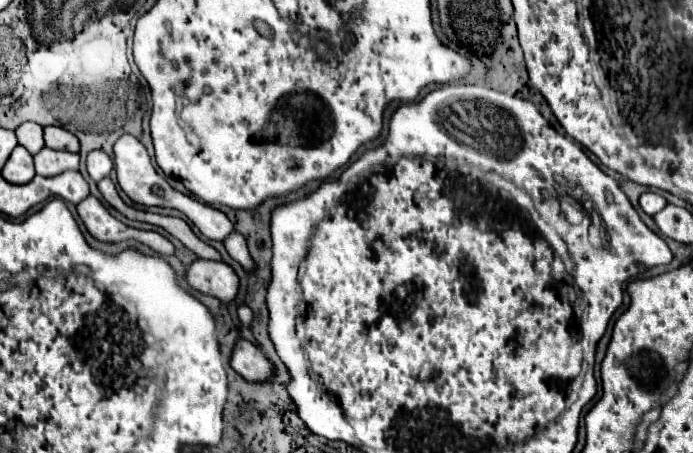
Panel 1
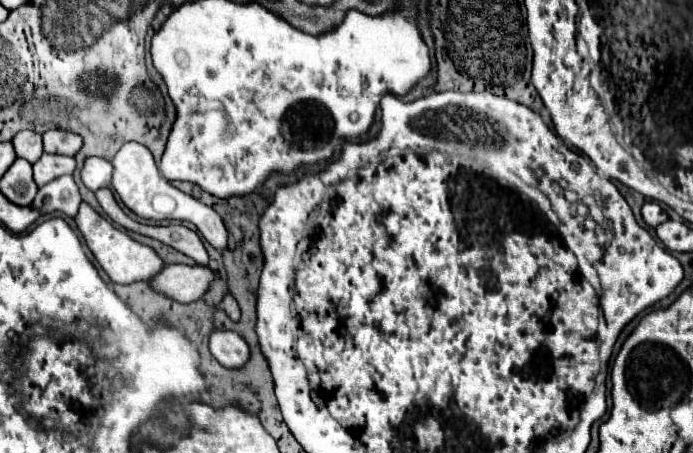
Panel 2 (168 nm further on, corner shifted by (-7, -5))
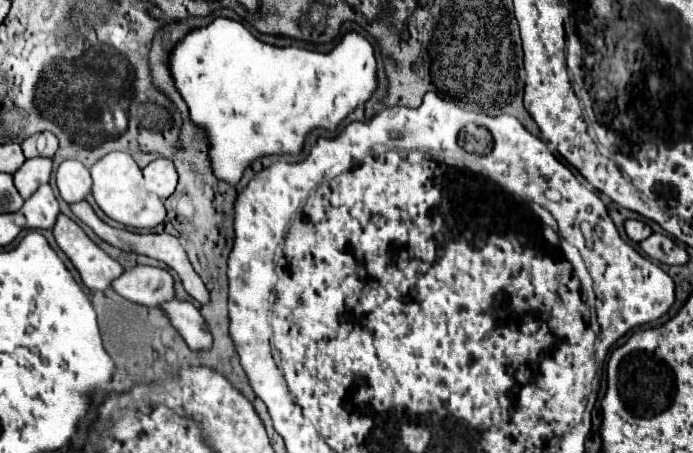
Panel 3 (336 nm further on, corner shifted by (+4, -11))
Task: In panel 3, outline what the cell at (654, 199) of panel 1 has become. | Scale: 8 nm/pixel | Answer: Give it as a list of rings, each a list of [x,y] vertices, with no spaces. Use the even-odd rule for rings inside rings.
[[[628,219],[626,223],[624,223],[624,229],[626,229],[626,233],[628,233],[628,237],[632,239],[632,241],[644,241],[650,233],[652,233],[652,229],[650,229],[650,225],[646,225],[644,221],[638,221],[638,219]]]

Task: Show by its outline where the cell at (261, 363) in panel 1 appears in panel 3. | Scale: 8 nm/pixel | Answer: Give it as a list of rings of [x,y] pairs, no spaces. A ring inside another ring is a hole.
[[[174,299],[172,303],[164,303],[160,307],[168,311],[168,317],[172,319],[172,325],[180,331],[184,341],[192,351],[210,351],[212,349],[212,335],[208,329],[208,323],[200,315],[200,311],[188,303]]]

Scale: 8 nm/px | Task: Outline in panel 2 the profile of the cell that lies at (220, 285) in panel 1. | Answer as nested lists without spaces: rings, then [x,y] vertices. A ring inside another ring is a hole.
[[[165,265],[163,271],[149,279],[151,289],[163,293],[165,297],[191,303],[205,295],[207,285],[213,281],[213,271],[199,265]]]

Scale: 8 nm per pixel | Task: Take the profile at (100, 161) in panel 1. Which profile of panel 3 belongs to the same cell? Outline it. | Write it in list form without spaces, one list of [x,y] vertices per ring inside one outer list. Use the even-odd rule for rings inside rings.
[[[64,161],[56,171],[56,185],[64,201],[76,203],[86,199],[92,189],[90,169],[84,167],[80,161]]]

